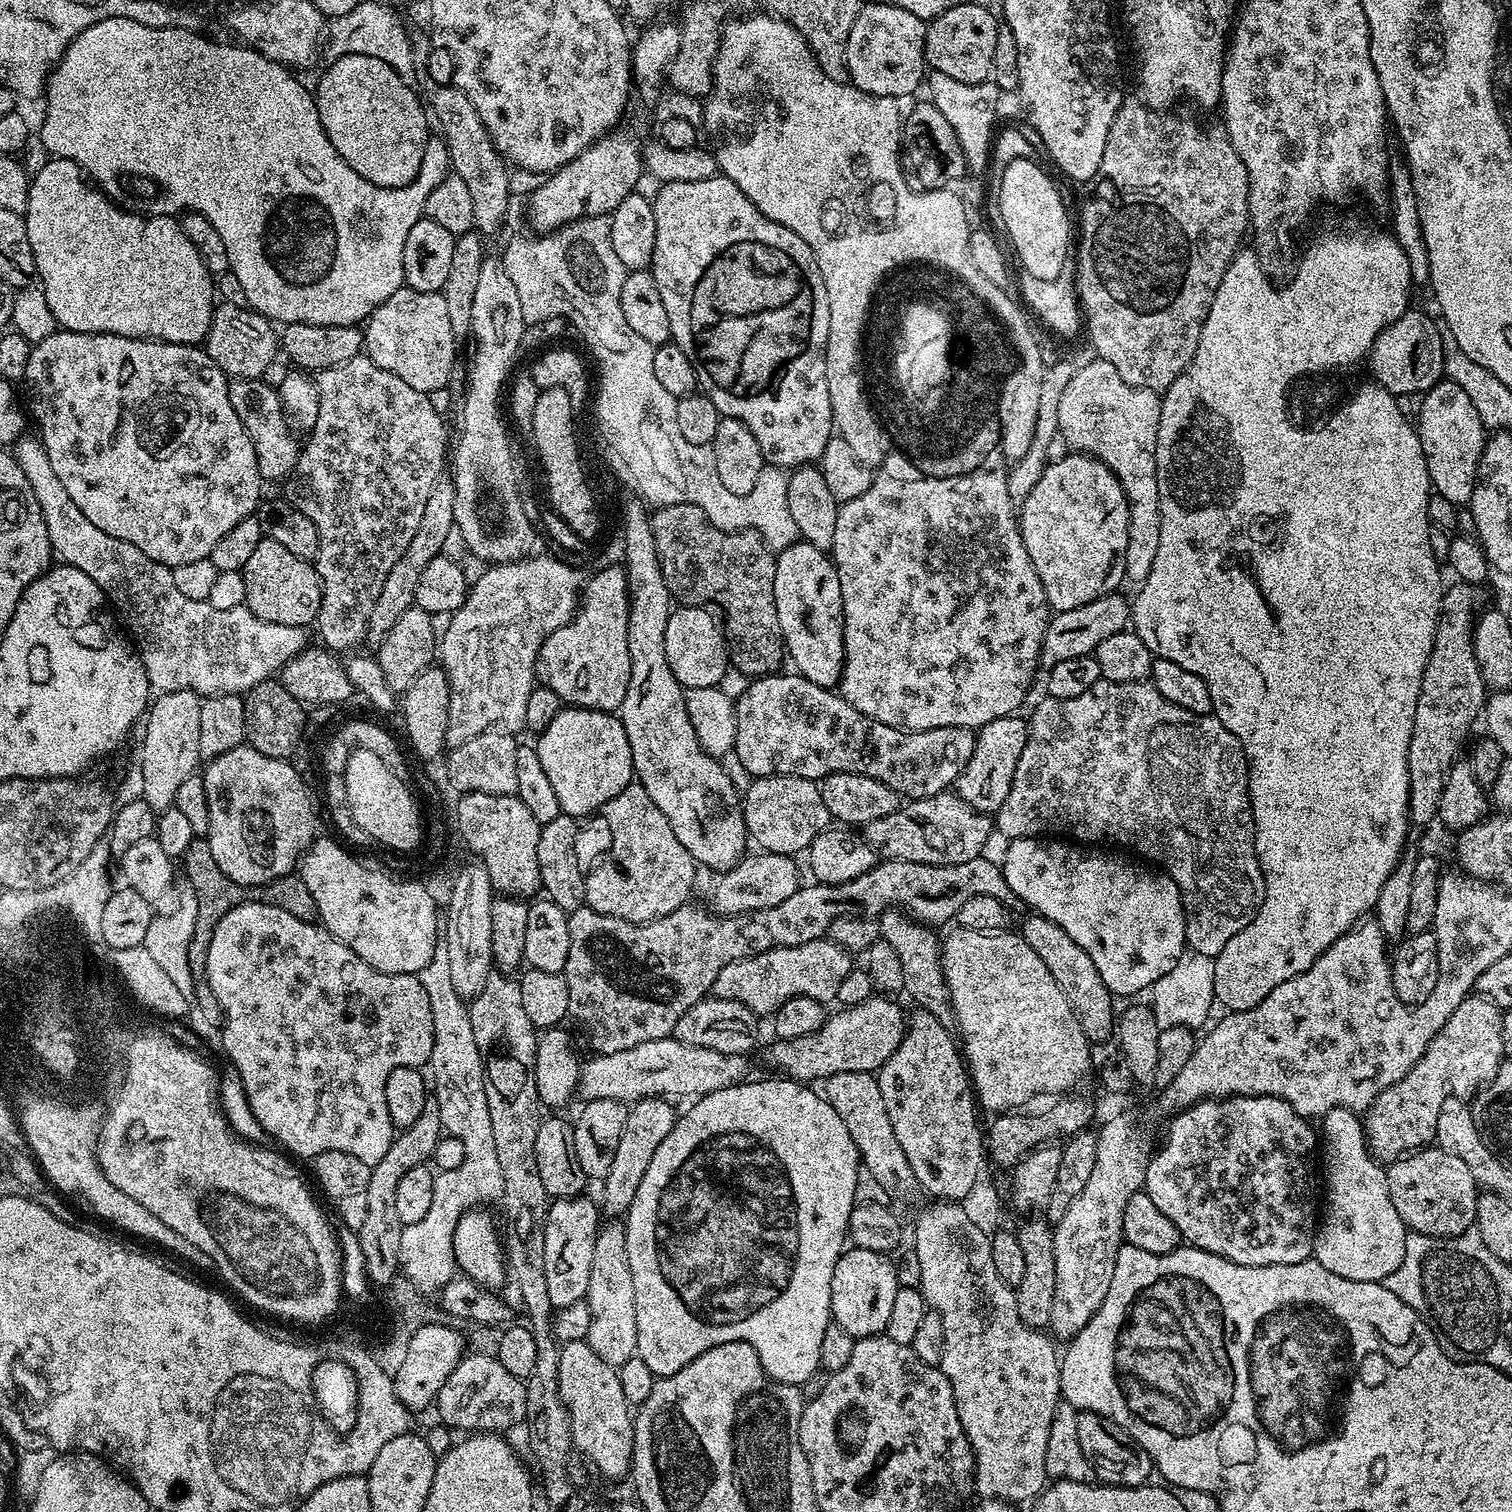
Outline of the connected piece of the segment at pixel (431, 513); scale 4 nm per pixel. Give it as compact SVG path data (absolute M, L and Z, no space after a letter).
M445 474L434 482L434 490L426 498L426 510L422 519L418 521L418 530L414 530L414 538L410 538L410 546L406 546L402 558L394 562L390 574L386 574L386 582L382 582L382 590L378 593L378 602L374 602L374 610L370 610L368 619L367 643L378 646L386 638L390 626L406 614L408 608L416 603L416 591L418 590L418 578L422 578L422 570L426 570L427 564L434 562L434 558L445 551L448 539L454 536L454 482L451 475Z

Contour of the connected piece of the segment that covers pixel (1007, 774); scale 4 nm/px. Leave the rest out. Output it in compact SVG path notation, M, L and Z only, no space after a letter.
M1020 714L994 718L994 722L978 729L974 754L970 754L970 762L966 762L954 785L956 795L979 812L999 812L1002 802L1006 802L1006 794L1010 794L1010 782L1014 782L1014 770L1018 758L1022 758L1022 746L1026 746L1027 737L1028 725Z

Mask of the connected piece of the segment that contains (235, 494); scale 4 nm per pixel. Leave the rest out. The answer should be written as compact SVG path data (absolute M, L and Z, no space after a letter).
M58 330L50 334L50 338L33 344L22 384L28 387L27 411L30 416L32 411L40 427L38 439L44 445L46 458L50 458L50 466L54 466L54 474L58 474L58 482L62 482L66 494L70 494L70 502L74 502L74 506L78 506L78 510L98 526L98 530L122 542L130 542L130 546L138 546L146 558L154 558L154 562L174 569L186 566L186 562L209 559L214 546L218 546L218 538L223 538L238 526L238 522L253 515L262 499L254 442L250 442L250 434L246 434L242 422L238 422L238 414L234 414L234 406L230 406L228 381L229 377L209 358L207 351L195 344L166 344L163 340L131 340L101 332Z

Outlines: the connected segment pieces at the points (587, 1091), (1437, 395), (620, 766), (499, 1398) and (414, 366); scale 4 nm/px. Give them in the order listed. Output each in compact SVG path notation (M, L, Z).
M672 1036L642 1042L638 1046L630 1046L630 1050L618 1050L616 1054L592 1054L589 1057L583 1061L578 1085L579 1099L584 1102L610 1098L631 1105L649 1096L699 1098L714 1090L726 1090L735 1084L745 1083L750 1076L748 1056L718 1054L718 1050L690 1046Z
M1441 378L1428 392L1423 393L1420 417L1415 417L1414 427L1420 436L1422 450L1432 479L1435 495L1446 498L1446 502L1464 506L1471 501L1476 485L1476 471L1480 456L1484 452L1486 429L1478 411L1470 402L1469 395L1454 382Z
M575 706L561 707L560 716L554 718L554 722L550 726L546 726L544 732L539 733L538 739L535 741L534 747L538 754L542 766L546 769L549 781L554 785L554 795L558 797L560 803L560 811L564 814L581 814L580 812L596 812L601 811L602 805L608 801L609 796L615 796L617 791L624 787L625 783L633 779L632 755L630 754L630 742L624 738L624 728L619 724L617 717L612 714L601 714L590 710L589 708L578 708Z
M467 1353L460 1360L458 1366L443 1383L442 1389L436 1396L435 1407L440 1416L439 1421L452 1430L460 1429L461 1432L483 1432L486 1434L500 1434L506 1429L527 1419L526 1410L526 1382L516 1375L510 1374L508 1370L495 1358L495 1355Z
M407 286L399 288L382 306L368 317L362 328L364 352L382 370L398 374L402 382L414 390L436 394L439 388L448 388L456 360L458 341L450 330L450 314L446 310L443 291L419 292Z

